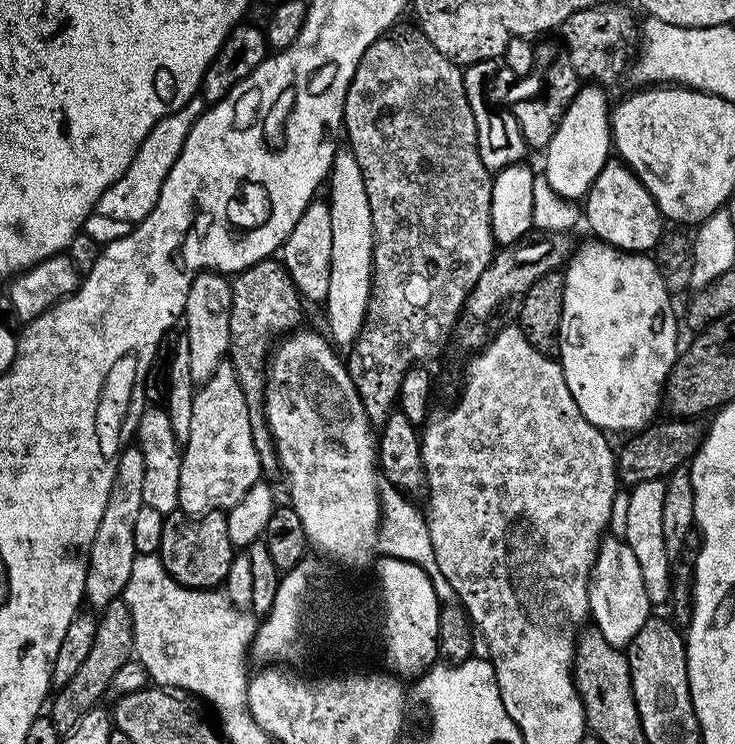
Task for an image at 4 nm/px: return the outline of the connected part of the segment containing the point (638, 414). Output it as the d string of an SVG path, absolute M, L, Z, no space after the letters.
M597 238L589 239L581 248L579 245L573 251L562 272L564 278L564 301L562 302L558 363L560 369L564 372L566 386L570 386L570 394L574 394L574 402L578 402L578 410L582 410L586 422L590 422L595 428L599 428L608 434L613 434L612 432L635 434L648 427L650 421L655 417L652 415L655 414L656 407L661 407L665 380L678 357L678 348L676 350L676 312L672 309L673 297L670 295L668 287L662 282L662 274L651 255L638 252L624 252L622 249L605 244Z

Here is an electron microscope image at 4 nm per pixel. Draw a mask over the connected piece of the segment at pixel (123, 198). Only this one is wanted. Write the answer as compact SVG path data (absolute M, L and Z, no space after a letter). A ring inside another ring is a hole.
M197 94L185 99L176 111L162 117L154 126L154 130L146 134L126 174L122 174L122 178L118 178L104 191L102 198L96 203L96 212L104 215L108 220L128 224L124 226L135 226L144 220L146 214L154 210L154 202L158 202L158 194L162 194L162 182L166 182L166 174L170 174L170 166L174 166L178 154L182 154L182 146L186 142L186 134L190 134L190 126L194 126L194 122L204 111L206 105L203 95Z

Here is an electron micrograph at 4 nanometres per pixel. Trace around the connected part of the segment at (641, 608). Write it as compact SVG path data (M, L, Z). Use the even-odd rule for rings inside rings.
M611 534L600 541L600 549L592 567L592 581L588 584L588 611L591 623L610 642L610 646L627 649L628 643L646 626L653 615L652 599L646 594L646 582L642 582L642 570L634 550L627 540Z

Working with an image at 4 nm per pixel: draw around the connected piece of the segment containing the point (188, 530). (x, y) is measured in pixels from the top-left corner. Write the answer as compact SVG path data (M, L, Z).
M177 510L165 515L158 555L169 574L183 588L219 589L225 583L234 557L226 534L227 521L223 511L188 516Z

